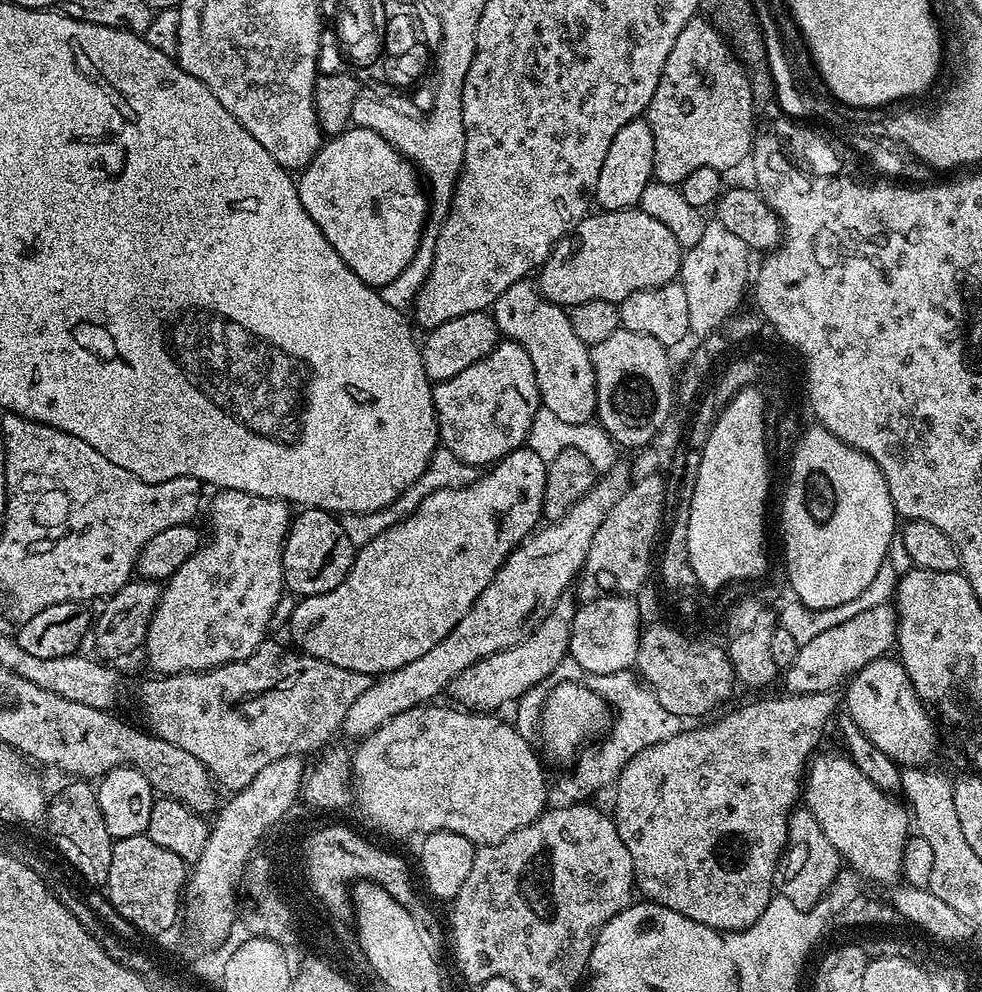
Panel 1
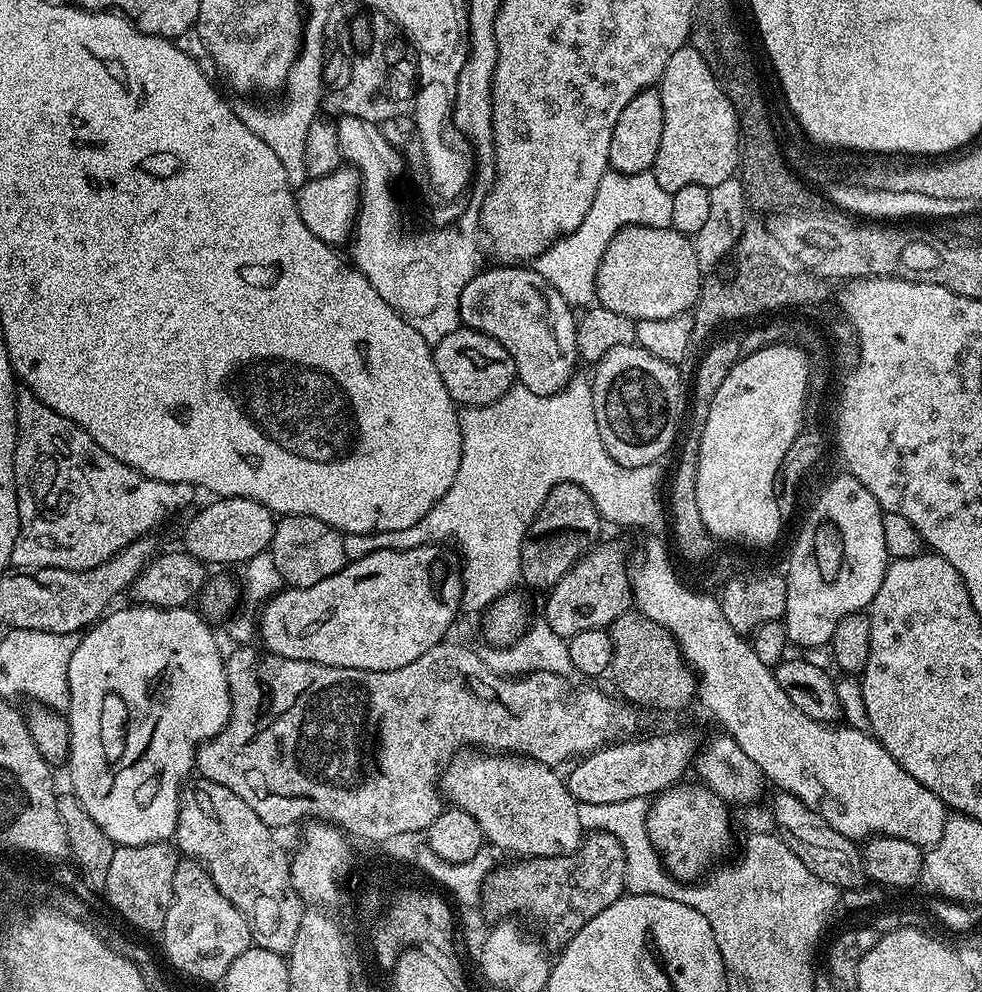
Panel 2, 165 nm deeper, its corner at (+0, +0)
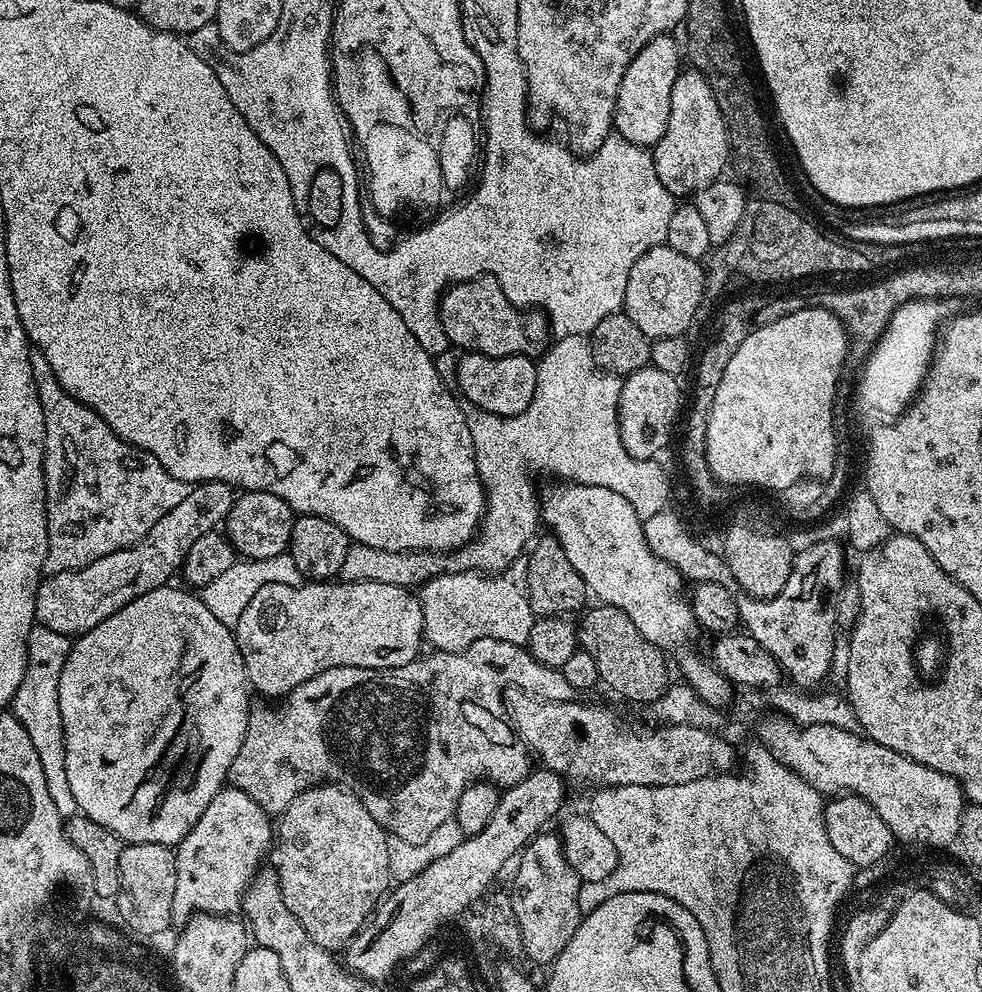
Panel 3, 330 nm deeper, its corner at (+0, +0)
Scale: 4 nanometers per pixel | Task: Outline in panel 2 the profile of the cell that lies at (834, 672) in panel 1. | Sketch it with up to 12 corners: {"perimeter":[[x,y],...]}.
{"perimeter":[[688,732],[605,743],[571,765],[577,804],[655,797],[685,779]]}

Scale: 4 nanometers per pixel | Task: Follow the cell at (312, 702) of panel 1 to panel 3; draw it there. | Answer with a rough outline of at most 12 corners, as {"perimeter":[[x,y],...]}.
{"perimeter":[[525,645],[331,668],[249,711],[227,783],[276,818],[339,781],[401,845],[534,760]]}

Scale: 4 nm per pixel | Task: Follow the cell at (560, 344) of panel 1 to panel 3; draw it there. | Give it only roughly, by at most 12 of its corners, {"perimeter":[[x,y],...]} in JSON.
{"perimeter":[[490,275],[440,297],[443,339],[464,352],[539,357],[550,325]]}

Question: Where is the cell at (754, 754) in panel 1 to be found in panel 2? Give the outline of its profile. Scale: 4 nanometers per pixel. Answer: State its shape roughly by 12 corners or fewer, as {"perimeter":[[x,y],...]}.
{"perimeter":[[673,784],[644,829],[671,875],[700,878],[732,840],[729,805]]}

